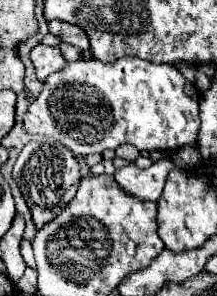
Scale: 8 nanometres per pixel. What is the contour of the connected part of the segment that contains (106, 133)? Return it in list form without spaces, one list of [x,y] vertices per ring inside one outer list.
[[[118,59],[114,63],[92,61],[74,61],[66,63],[66,67],[58,73],[52,73],[44,81],[42,93],[28,107],[24,117],[24,127],[28,133],[48,135],[62,145],[66,145],[72,153],[84,157],[90,153],[102,153],[106,149],[116,149],[122,143],[132,143],[140,151],[174,151],[182,145],[192,145],[198,135],[198,101],[200,91],[184,79],[184,75],[172,65],[154,65],[142,59]]]

